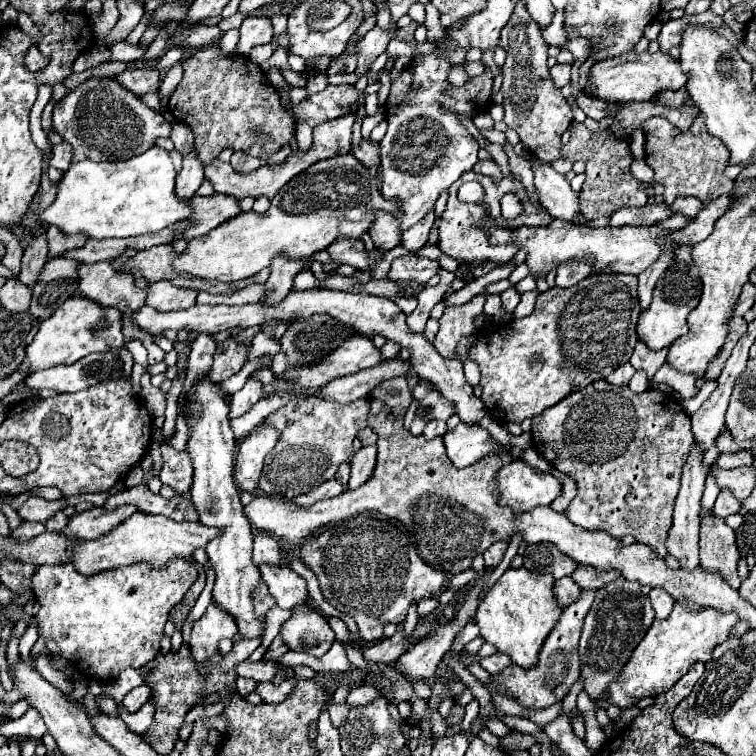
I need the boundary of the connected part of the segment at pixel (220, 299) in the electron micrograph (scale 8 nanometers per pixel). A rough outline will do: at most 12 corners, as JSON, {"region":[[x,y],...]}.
{"region":[[254,283],[233,295],[201,291],[197,303],[244,305],[259,303],[267,293],[265,284]]}

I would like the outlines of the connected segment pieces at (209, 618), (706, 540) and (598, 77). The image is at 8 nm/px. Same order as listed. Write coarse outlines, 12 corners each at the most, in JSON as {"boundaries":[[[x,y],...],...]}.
{"boundaries":[[[209,605],[193,623],[193,659],[207,661],[217,641],[233,637],[233,615]],[[701,517],[701,567],[739,589],[735,533]],[[629,51],[595,63],[609,101],[649,101],[689,79],[669,53]]]}

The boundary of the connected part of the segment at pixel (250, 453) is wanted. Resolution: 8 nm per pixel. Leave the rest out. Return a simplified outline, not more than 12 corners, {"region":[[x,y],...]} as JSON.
{"region":[[261,423],[243,439],[235,481],[257,491],[265,455],[281,433]]}

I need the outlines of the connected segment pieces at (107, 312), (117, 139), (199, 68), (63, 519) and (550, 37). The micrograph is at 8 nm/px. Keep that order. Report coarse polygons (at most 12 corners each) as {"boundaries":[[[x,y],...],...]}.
{"boundaries":[[[71,297],[41,321],[21,367],[123,345],[121,311]],[[109,77],[53,109],[83,159],[125,161],[171,123]],[[199,49],[169,111],[201,161],[295,135],[257,63]],[[57,513],[45,523],[47,531],[63,531],[69,517],[65,513]],[[557,11],[551,23],[541,31],[552,46],[567,41],[563,27],[563,11]]]}

